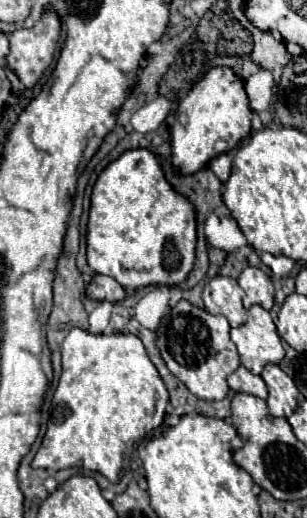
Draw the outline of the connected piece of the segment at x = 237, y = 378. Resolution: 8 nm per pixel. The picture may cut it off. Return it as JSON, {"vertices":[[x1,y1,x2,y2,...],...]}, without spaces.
{"vertices":[[239,366,231,376,229,376,229,386,235,392,245,392,245,394,253,394,257,398,267,398,267,386,263,382,261,376,251,374,247,368]]}

